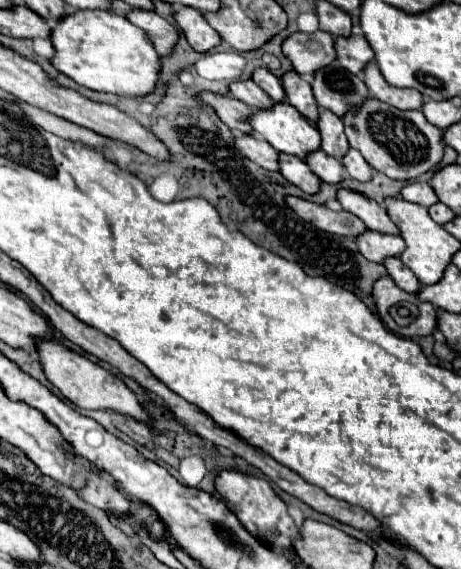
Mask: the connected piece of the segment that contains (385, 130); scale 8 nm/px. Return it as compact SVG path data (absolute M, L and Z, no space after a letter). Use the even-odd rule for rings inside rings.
M367 98L363 106L353 106L345 116L345 134L349 146L359 150L369 166L395 180L415 180L419 174L433 170L443 158L443 130L431 126L421 110L399 110L377 98Z

